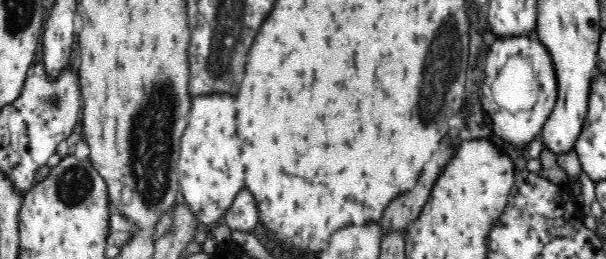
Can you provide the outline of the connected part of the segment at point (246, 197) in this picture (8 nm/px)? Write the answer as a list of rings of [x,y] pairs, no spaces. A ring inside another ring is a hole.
[[[242,188],[224,213],[223,221],[231,231],[252,232],[259,220],[260,212],[256,208],[256,198],[252,198],[252,192],[248,192],[248,188]]]

